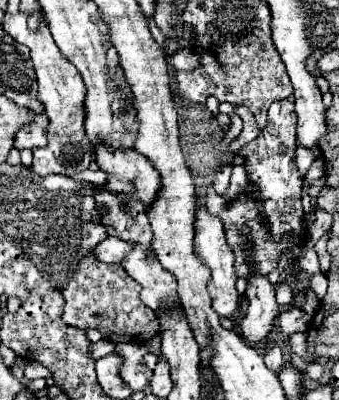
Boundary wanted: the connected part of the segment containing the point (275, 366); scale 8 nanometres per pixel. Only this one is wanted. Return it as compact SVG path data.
M277 345L269 347L263 359L265 359L265 365L267 365L269 369L273 369L275 373L277 373L277 371L281 369L281 365L283 365L283 353L281 353L281 349L279 349Z

